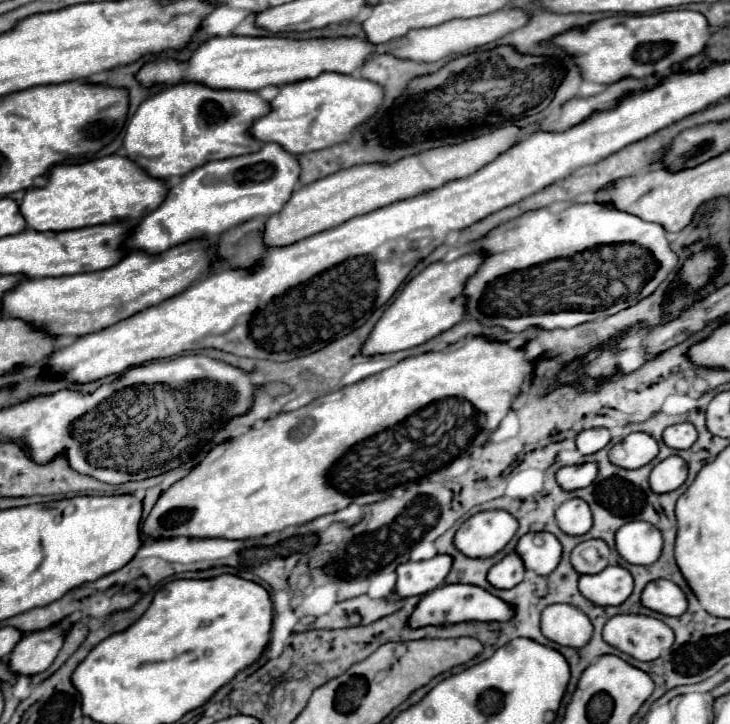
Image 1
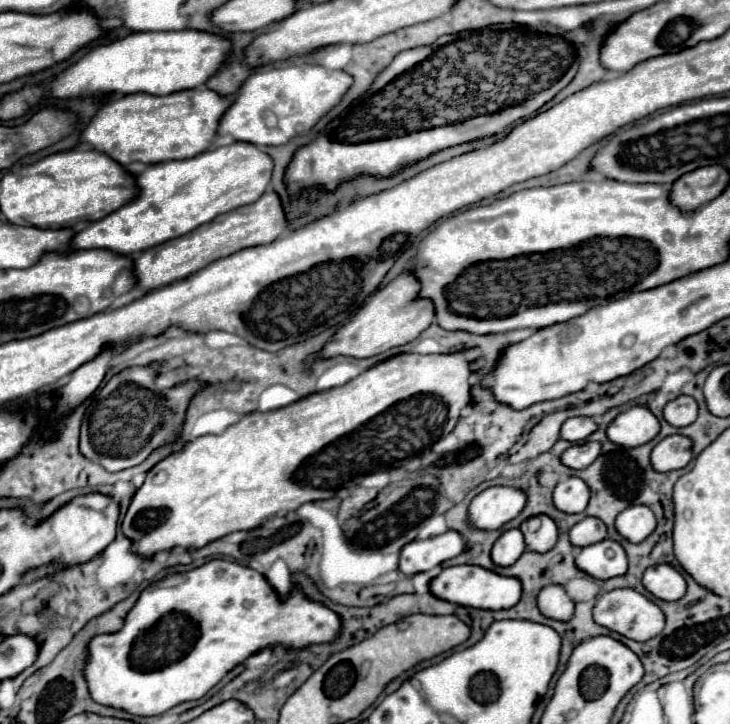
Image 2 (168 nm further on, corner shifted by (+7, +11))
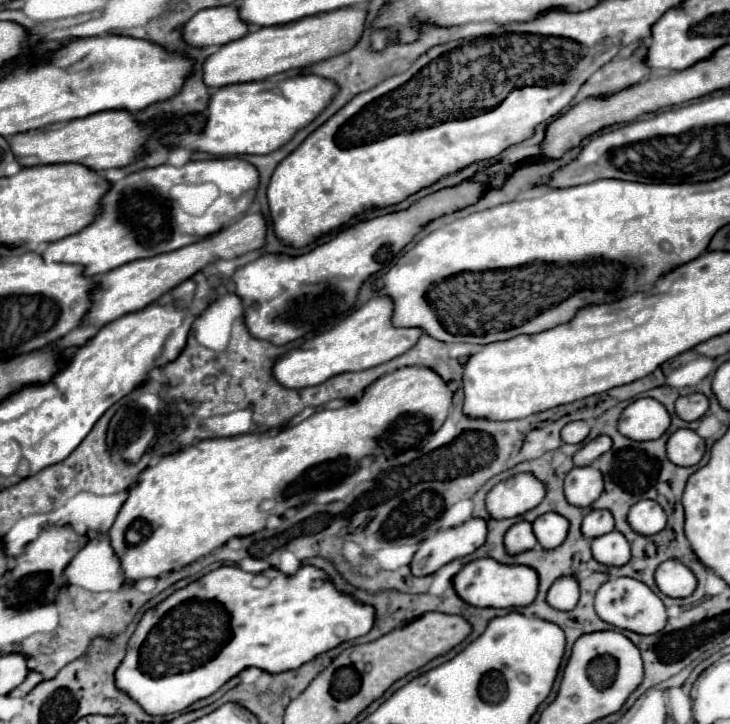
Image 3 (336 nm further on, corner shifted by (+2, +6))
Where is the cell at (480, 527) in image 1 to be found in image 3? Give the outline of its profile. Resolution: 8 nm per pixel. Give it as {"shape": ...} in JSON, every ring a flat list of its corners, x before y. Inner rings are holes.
{"shape":[[517,474,499,482,485,498,491,518,517,518,533,510,545,496,545,486,533,474]]}

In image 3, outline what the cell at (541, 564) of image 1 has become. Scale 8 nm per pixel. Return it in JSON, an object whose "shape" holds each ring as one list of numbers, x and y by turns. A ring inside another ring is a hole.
{"shape":[[555,512,543,514,533,522,533,534,541,544,541,548,545,550,553,550,561,546,561,542,567,538,567,530,569,530,569,522]]}

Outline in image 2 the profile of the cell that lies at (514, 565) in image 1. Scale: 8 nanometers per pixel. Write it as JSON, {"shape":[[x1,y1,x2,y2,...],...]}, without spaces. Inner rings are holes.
{"shape":[[508,529,498,537,496,545,492,547,492,561,496,565,502,565,502,567,512,565,520,559,524,549,526,549,526,543,524,543,522,531,520,529]]}

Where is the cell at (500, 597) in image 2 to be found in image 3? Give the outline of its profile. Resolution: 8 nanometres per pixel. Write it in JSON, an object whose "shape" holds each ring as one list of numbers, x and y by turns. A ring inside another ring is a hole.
{"shape":[[479,558,455,574,453,588,463,602,477,608,517,608,529,606,537,596,537,574,527,566,505,566,493,558]]}

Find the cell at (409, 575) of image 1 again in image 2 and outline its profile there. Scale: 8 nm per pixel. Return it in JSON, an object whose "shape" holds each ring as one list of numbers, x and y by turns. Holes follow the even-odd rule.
{"shape":[[446,531,442,535,420,539,404,545,400,553,400,571,404,575,414,575,420,571,430,571,432,567,460,555,466,549,466,543,458,531]]}

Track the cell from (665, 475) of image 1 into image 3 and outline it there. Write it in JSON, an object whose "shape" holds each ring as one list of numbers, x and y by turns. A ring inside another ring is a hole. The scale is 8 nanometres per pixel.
{"shape":[[677,430,667,440,667,454,675,466,695,466,705,454,705,442,693,430]]}

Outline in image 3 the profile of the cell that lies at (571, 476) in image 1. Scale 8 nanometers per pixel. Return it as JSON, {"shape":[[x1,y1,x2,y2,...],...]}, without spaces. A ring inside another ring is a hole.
{"shape":[[599,436,599,438,595,438,595,440,591,440,591,442,587,442,575,456,573,456,573,462,575,462,575,466,591,466,591,464,595,464,595,460,601,456,601,454,605,454,605,452,609,452,611,450,611,438,609,436]]}

